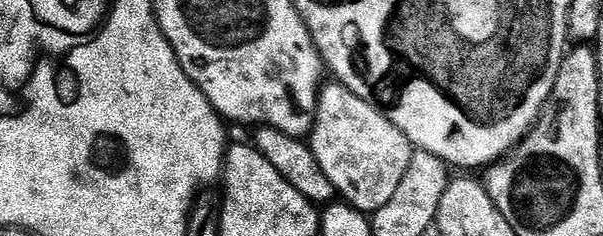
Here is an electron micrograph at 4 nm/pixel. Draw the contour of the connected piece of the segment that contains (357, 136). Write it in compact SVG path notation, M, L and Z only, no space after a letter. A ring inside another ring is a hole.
M333 81L322 86L317 96L317 116L313 130L307 136L307 144L319 163L334 192L349 206L362 213L383 209L391 201L407 165L411 165L413 142L384 113L373 104L363 101L355 93Z

